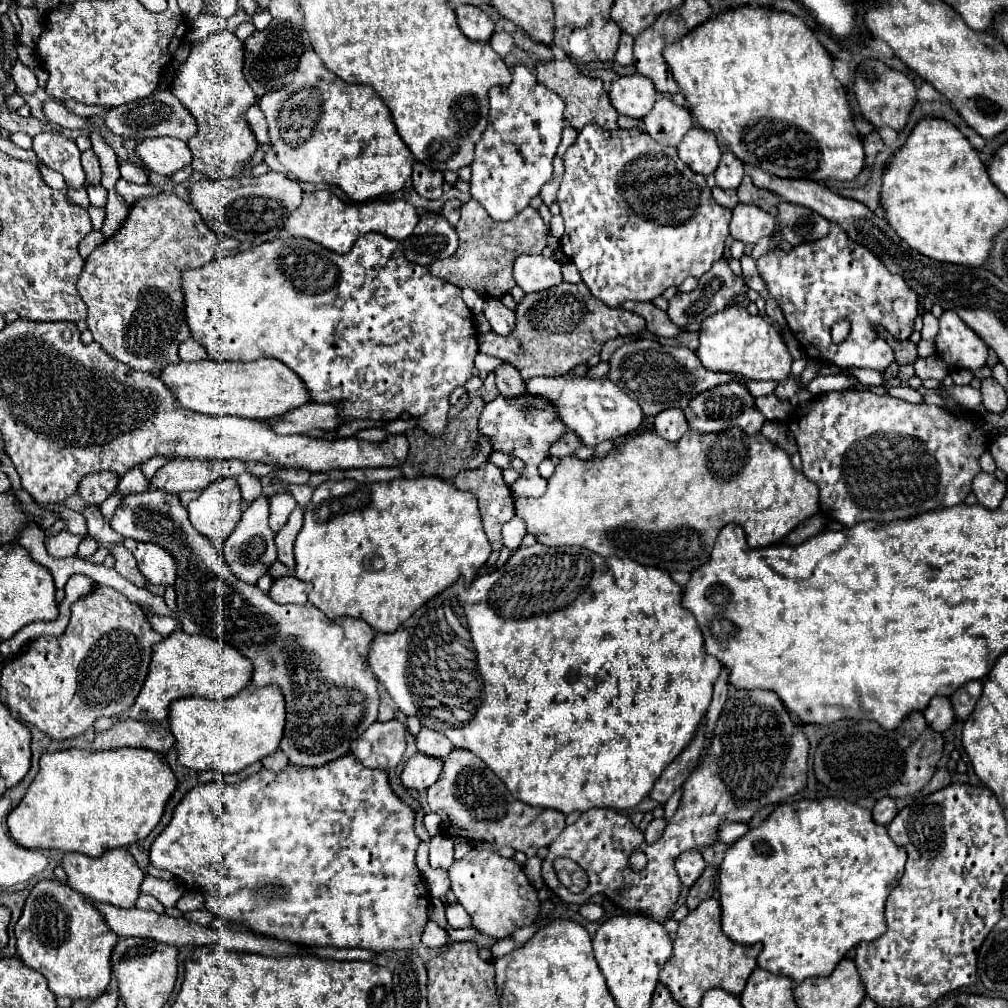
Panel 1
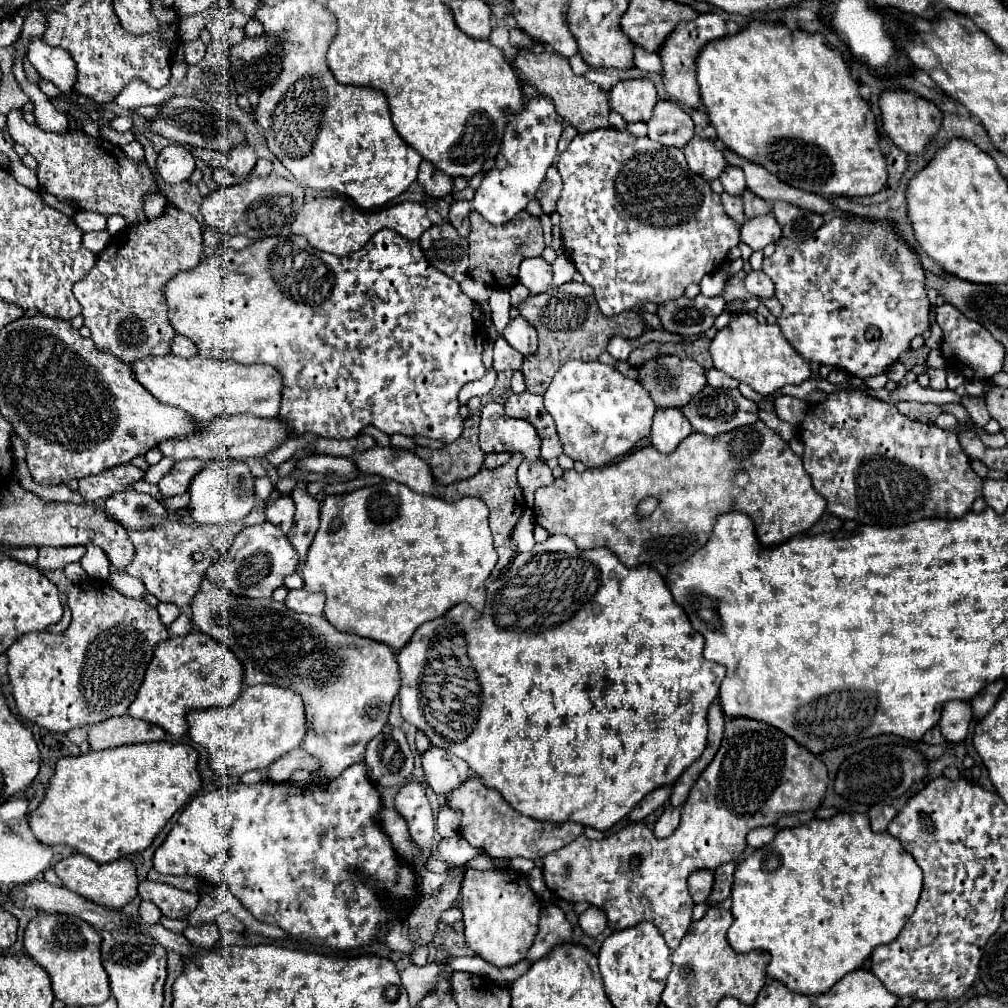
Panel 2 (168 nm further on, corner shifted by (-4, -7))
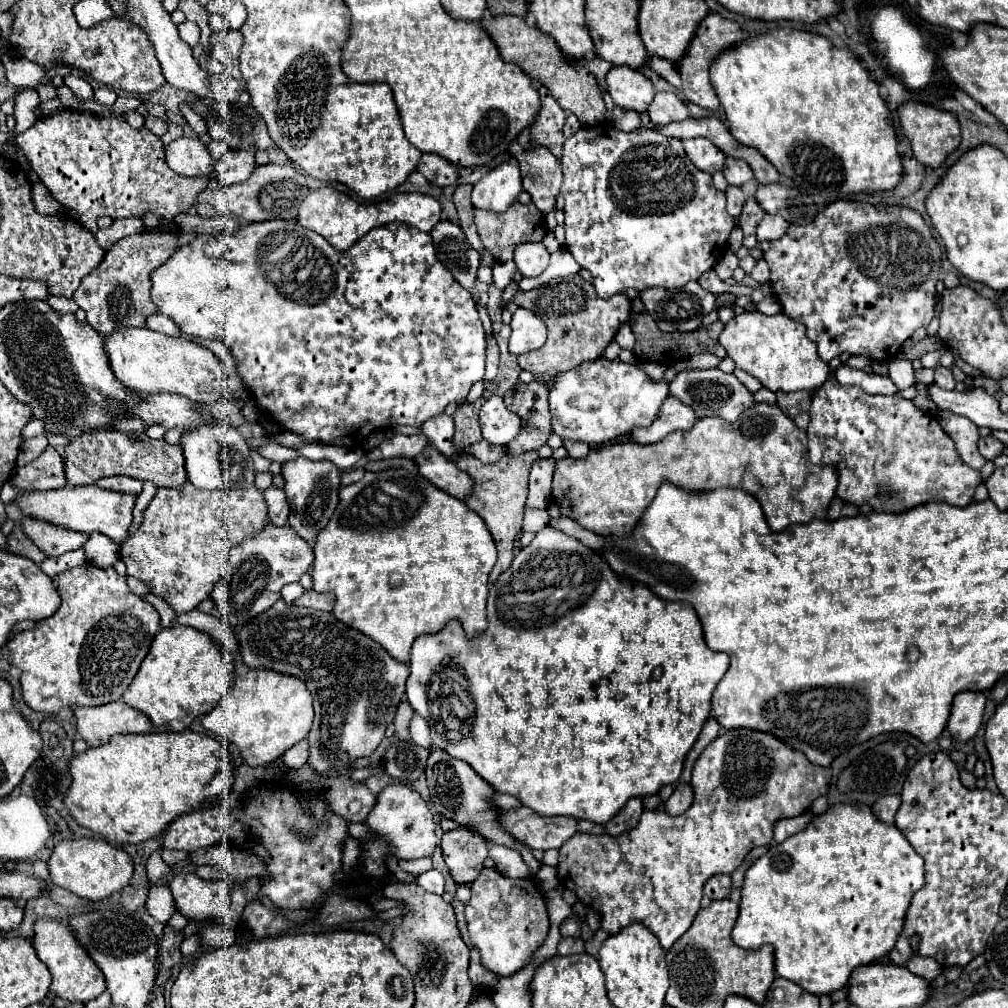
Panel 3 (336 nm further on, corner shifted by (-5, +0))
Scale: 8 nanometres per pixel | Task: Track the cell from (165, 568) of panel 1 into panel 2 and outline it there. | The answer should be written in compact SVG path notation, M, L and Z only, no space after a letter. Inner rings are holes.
M168 512L166 520L154 528L128 530L128 536L134 544L134 558L126 566L130 576L136 576L144 582L146 590L162 602L172 602L180 610L192 604L192 598L202 588L204 572L208 566L218 562L232 546L236 534L244 528L244 522L236 524L184 524L176 512ZM200 552L202 560L196 560L194 554Z

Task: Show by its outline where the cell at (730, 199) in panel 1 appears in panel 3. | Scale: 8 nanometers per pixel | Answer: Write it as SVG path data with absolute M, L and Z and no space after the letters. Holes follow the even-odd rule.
M727 187L725 191L727 195L727 211L733 215L733 217L739 217L741 213L741 207L745 203L745 193L741 187Z

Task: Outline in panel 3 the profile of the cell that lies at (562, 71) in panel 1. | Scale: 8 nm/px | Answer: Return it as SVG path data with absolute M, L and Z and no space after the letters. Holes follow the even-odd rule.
M497 15L493 17L491 23L483 27L499 47L503 61L519 65L531 79L545 85L555 97L555 101L561 105L561 109L577 115L581 125L593 127L605 121L607 107L603 103L603 93L599 91L595 75L589 73L583 65L571 61L571 57L565 57L561 49L555 45L555 39L551 35L541 33L537 27L529 27L523 17L511 17L511 15Z

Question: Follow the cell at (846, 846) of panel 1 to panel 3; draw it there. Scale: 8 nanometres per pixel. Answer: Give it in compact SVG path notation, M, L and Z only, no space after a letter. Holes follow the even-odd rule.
M837 803L837 805L829 805L829 809L821 815L817 815L803 831L787 837L783 843L771 845L767 849L767 853L763 857L759 857L745 873L745 881L741 887L741 901L739 901L739 917L737 923L731 931L733 941L743 947L743 949L757 949L763 943L771 943L775 949L775 973L783 979L789 979L797 985L801 985L801 989L813 993L813 995L825 995L831 993L835 989L843 989L847 985L847 979L851 975L851 971L855 967L867 965L883 955L889 953L889 949L893 949L897 935L901 933L901 925L903 925L903 917L907 913L907 907L911 903L911 897L923 887L925 879L923 879L923 859L915 853L915 849L909 845L909 841L903 837L903 833L895 827L895 825L887 825L881 823L873 813L871 807L867 805L845 805L845 803Z

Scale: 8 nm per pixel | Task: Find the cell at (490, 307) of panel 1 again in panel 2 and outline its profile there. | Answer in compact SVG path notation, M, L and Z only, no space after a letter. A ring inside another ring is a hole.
M516 316L508 322L508 326L504 328L502 336L506 338L506 342L510 346L514 346L522 356L530 356L536 352L538 348L538 334L536 328L524 320L522 316Z

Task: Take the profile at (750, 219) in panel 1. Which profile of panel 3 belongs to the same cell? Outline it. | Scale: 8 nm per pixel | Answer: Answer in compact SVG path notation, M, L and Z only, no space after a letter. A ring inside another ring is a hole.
M765 215L759 225L757 225L757 241L775 241L779 239L785 231L787 231L787 221L783 217L777 217L777 215Z

